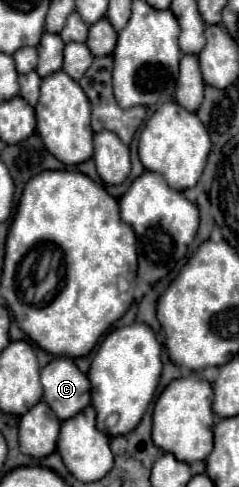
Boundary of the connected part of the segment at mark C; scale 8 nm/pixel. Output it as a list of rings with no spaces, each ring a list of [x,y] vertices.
[[[55,357],[43,367],[41,383],[45,389],[43,399],[61,421],[75,417],[75,413],[91,403],[87,375],[83,375],[69,357]]]

